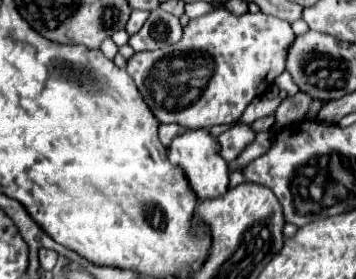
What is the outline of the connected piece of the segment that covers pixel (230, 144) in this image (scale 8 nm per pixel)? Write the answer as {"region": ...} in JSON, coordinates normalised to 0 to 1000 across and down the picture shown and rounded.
{"region":[[[657,448],[652,462],[629,470],[612,505],[618,505],[618,556],[635,570],[635,577],[657,577],[680,534],[691,520],[702,520],[708,505],[719,498],[719,470],[702,455],[702,448]]]}

